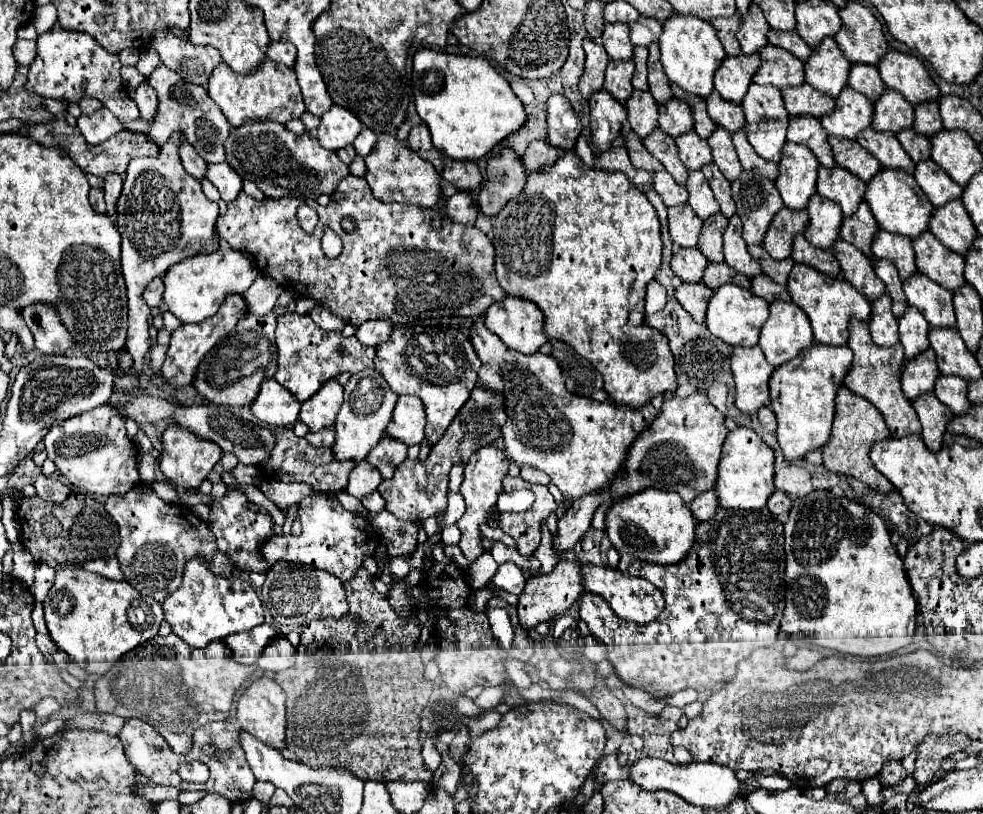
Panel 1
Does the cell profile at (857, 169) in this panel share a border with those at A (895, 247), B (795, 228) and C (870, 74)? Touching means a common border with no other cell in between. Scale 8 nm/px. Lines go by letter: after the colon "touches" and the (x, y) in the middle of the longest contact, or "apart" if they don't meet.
A: apart
B: apart
C: apart

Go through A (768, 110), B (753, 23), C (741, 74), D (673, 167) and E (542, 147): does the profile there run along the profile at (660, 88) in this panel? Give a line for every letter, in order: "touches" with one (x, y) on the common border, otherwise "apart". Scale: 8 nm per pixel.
A: apart
B: apart
C: apart
D: apart
E: apart

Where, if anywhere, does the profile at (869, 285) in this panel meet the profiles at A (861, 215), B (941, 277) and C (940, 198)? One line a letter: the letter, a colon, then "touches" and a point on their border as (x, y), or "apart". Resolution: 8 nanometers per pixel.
A: touches (857, 248)
B: apart
C: apart

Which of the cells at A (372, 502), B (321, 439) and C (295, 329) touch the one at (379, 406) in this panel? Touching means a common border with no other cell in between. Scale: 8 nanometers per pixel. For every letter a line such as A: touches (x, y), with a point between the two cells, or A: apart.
A: apart
B: touches (335, 435)
C: touches (362, 370)

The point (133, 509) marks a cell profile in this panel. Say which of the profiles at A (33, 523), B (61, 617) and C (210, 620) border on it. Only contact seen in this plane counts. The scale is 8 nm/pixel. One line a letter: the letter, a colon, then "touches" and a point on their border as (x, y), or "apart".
A: touches (116, 523)
B: touches (142, 593)
C: touches (206, 565)

